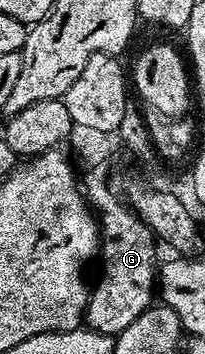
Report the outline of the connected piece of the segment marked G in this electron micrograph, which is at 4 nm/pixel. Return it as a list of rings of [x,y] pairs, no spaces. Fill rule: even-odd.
[[[98,172],[85,179],[84,193],[86,201],[96,208],[96,217],[100,223],[100,262],[102,271],[98,274],[98,283],[93,283],[90,299],[86,302],[84,322],[87,327],[101,334],[116,336],[136,320],[152,305],[156,298],[156,279],[160,269],[158,258],[159,243],[150,226],[121,197],[118,198],[106,187]]]

